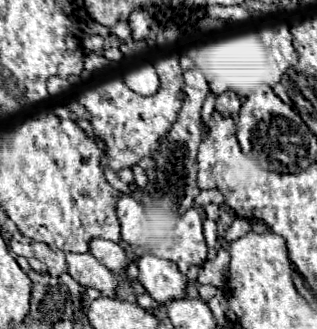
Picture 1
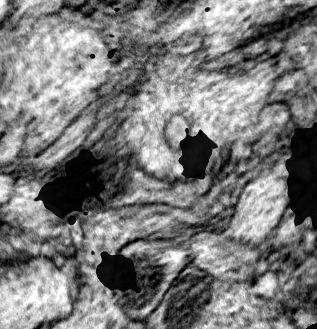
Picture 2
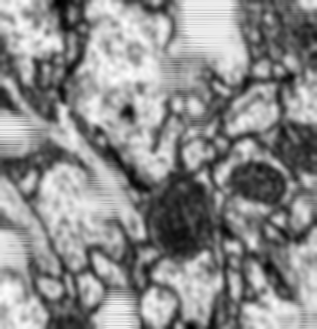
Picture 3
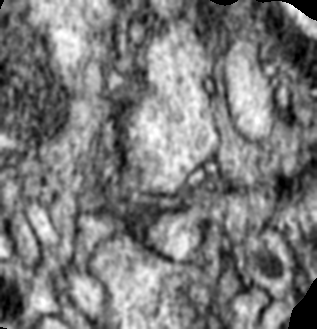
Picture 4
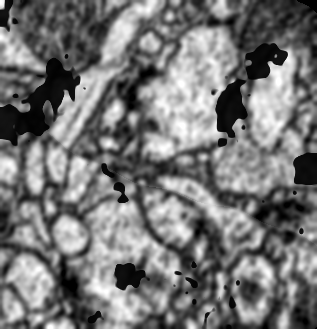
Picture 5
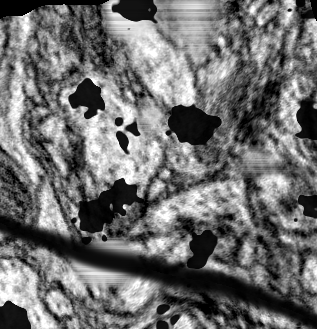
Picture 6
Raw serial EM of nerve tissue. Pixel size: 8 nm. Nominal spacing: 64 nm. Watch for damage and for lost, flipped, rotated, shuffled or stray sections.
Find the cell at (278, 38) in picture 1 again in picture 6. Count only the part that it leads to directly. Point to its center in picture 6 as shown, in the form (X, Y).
(215, 207)

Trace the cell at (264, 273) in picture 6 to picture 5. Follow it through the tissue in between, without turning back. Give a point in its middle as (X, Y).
(182, 301)

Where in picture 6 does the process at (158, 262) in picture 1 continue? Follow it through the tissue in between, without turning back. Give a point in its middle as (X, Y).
(135, 292)

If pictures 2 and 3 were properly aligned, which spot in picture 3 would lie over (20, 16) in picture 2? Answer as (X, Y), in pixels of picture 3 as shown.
(19, 223)

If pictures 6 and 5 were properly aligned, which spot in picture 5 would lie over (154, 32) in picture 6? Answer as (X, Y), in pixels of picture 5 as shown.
(295, 67)

